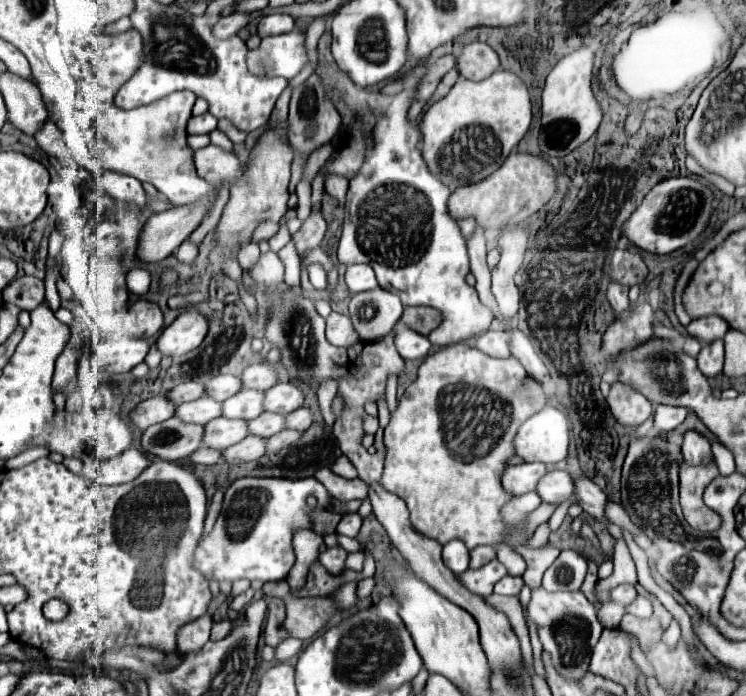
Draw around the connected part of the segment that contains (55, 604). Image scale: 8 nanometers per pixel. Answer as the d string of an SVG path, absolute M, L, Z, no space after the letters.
M50 600L46 606L44 606L44 616L50 618L50 620L60 620L68 614L68 606L60 600Z

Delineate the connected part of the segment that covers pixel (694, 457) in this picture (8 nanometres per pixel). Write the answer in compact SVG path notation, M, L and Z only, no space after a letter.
M690 430L690 432L684 434L682 450L680 452L682 452L684 460L690 462L690 464L706 464L706 462L712 460L710 442L702 434L698 434L694 430Z

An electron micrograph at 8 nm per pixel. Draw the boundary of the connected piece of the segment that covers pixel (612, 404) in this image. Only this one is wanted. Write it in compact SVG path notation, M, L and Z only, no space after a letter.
M614 382L606 404L622 426L640 426L652 414L652 402L622 382Z

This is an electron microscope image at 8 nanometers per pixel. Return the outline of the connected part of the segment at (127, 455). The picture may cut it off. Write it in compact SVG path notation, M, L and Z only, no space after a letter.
M130 448L128 452L122 452L108 460L86 460L84 464L84 476L98 482L98 484L126 484L134 480L144 468L148 466L148 460L144 458L144 452L138 448Z

